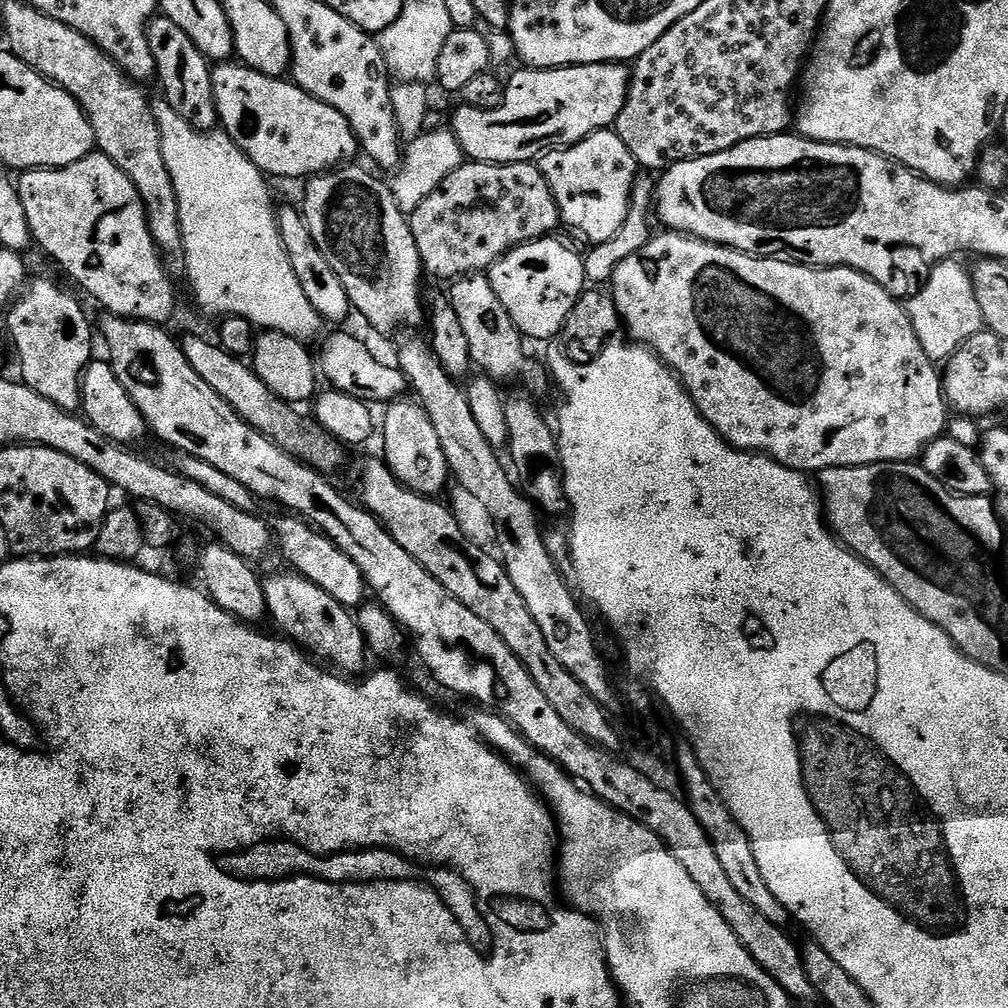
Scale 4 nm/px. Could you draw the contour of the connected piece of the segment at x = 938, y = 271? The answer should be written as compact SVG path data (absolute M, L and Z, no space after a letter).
M954 258L940 260L918 294L907 297L903 305L922 350L935 364L947 361L965 341L984 328L982 308L974 294L971 275Z

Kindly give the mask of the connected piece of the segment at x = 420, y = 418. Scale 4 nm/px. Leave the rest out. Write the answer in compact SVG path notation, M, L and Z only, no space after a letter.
M412 398L391 401L385 408L388 409L384 412L384 420L382 416L382 459L392 471L392 477L420 496L439 497L439 492L450 484L450 473L446 454L442 454L442 442L438 442L438 434L434 431L434 422L430 422L424 407Z

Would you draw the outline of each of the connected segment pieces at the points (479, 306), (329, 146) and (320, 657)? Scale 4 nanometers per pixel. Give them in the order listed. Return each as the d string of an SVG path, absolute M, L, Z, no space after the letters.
M487 275L459 276L457 280L451 281L449 288L452 289L447 289L446 295L452 301L454 314L458 314L458 323L466 334L470 358L483 375L497 382L524 380L523 387L532 394L537 394L536 392L542 391L550 384L546 368L528 360L527 354L524 353L525 337L520 335L514 322L510 322L510 314L506 314L506 306L498 302L498 294L494 294L494 286L489 282Z
M220 62L212 68L212 85L219 127L241 148L246 158L250 158L250 162L269 177L285 176L288 180L303 181L322 172L339 169L347 165L344 164L347 160L358 156L356 135L354 130L350 130L350 122L346 122L334 106L326 106L326 102L306 94L291 79L267 76L253 68L245 68L239 62Z
M285 570L276 572L273 576L265 575L262 583L266 594L268 616L284 631L281 633L287 639L309 656L317 661L327 662L341 673L356 674L352 672L365 671L364 655L369 655L370 649L360 629L359 619L349 609L334 602L334 598L330 598L326 590L314 586L314 582L310 582L298 572Z

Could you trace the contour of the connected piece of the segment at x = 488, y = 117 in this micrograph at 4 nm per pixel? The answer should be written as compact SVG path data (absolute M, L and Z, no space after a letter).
M623 63L579 64L573 68L530 68L507 77L504 100L498 107L478 110L460 106L452 116L450 127L464 148L469 161L482 164L523 164L535 161L554 148L567 148L590 134L603 132L615 125L618 114L626 102L630 72Z

